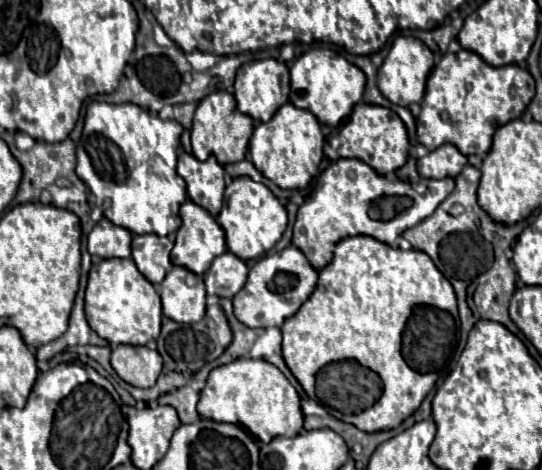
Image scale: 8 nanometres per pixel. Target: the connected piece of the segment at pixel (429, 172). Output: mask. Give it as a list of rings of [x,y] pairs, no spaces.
[[[443,144],[427,156],[419,158],[417,170],[423,178],[455,178],[465,164],[467,158],[453,144]]]

